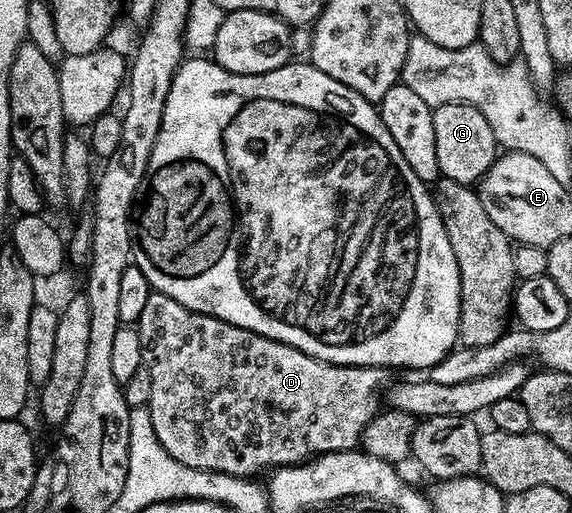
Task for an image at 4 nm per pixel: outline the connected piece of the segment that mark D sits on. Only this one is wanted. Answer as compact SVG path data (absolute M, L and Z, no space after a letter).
M150 293L148 304L138 317L136 329L140 336L142 364L148 368L148 372L152 376L152 396L148 409L152 416L152 428L156 428L156 440L160 440L160 444L164 444L164 452L168 452L168 456L172 456L172 460L180 460L180 464L188 464L188 468L228 472L232 476L254 478L265 466L270 466L269 468L295 466L297 462L317 458L319 454L335 454L353 450L361 443L364 428L379 414L380 407L384 402L384 391L392 382L389 369L380 366L337 366L331 362L313 358L288 344L277 342L268 336L260 336L248 328L228 324L211 314L201 314L190 310L184 304L172 300L172 296L167 294Z

